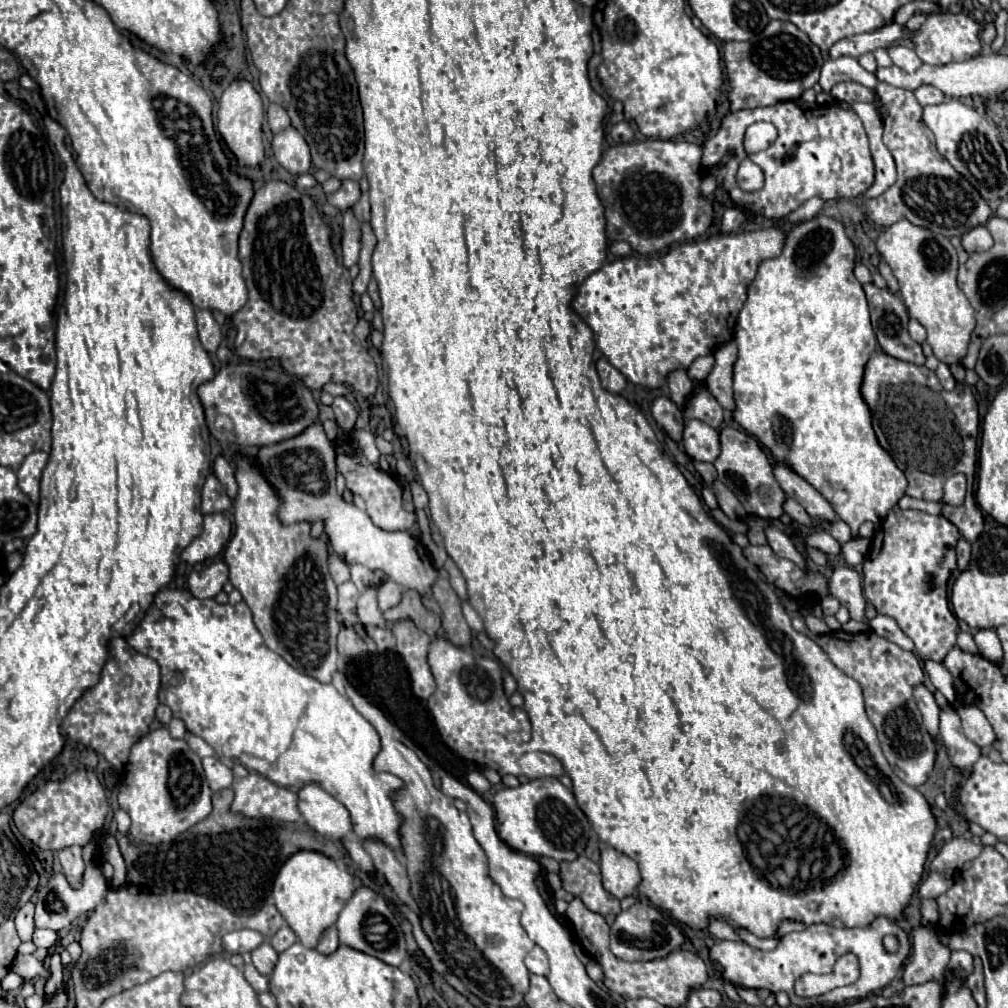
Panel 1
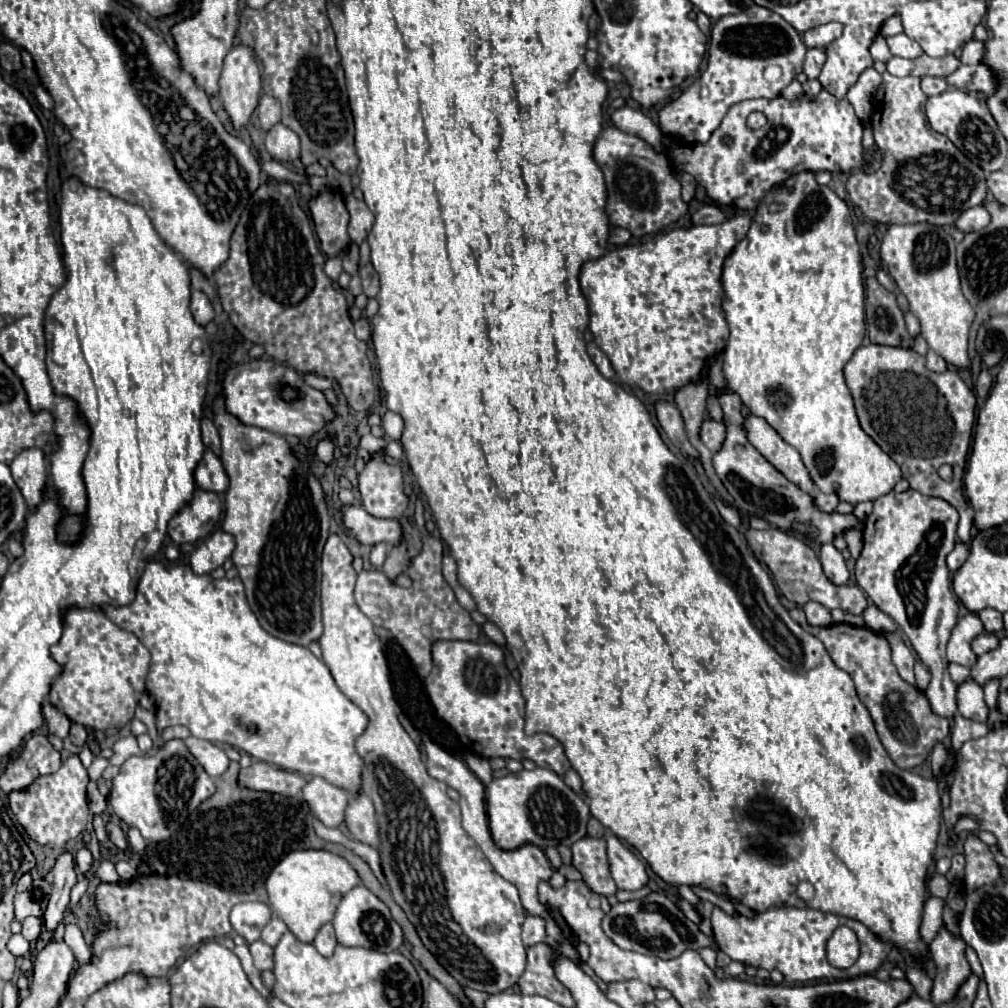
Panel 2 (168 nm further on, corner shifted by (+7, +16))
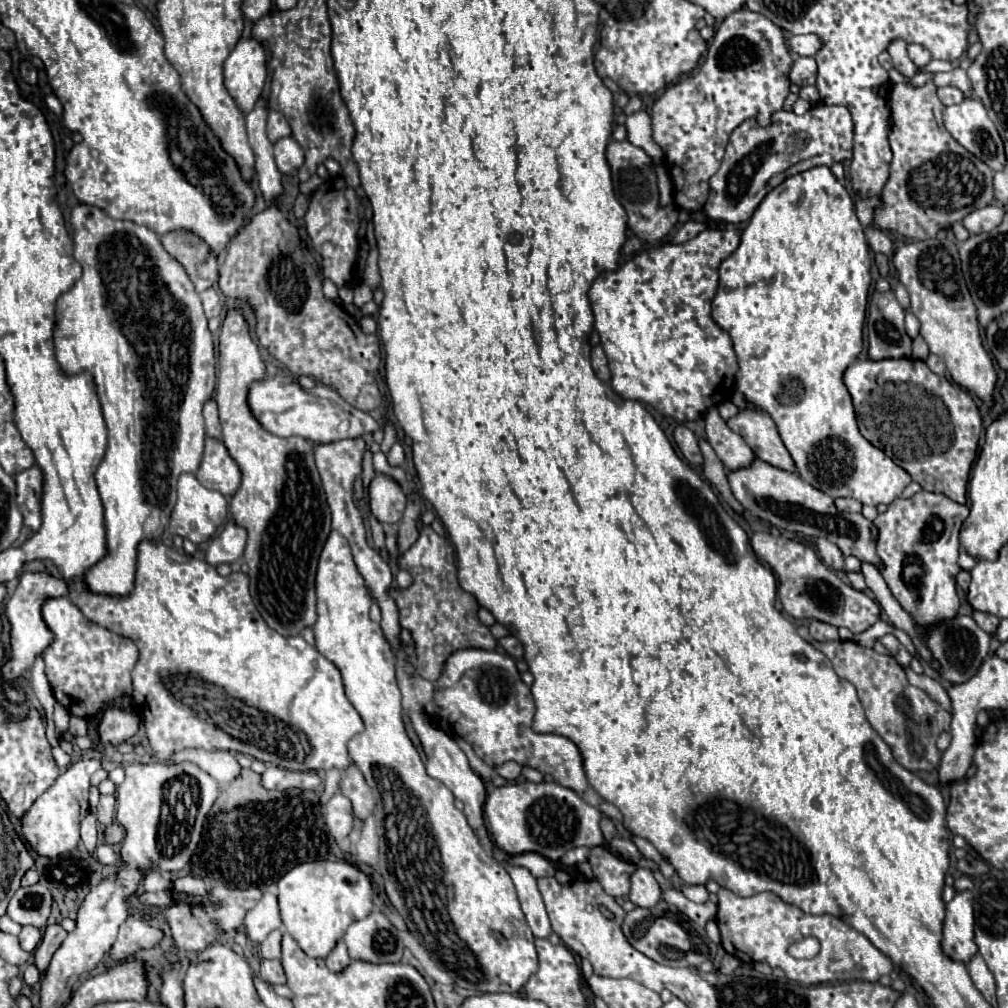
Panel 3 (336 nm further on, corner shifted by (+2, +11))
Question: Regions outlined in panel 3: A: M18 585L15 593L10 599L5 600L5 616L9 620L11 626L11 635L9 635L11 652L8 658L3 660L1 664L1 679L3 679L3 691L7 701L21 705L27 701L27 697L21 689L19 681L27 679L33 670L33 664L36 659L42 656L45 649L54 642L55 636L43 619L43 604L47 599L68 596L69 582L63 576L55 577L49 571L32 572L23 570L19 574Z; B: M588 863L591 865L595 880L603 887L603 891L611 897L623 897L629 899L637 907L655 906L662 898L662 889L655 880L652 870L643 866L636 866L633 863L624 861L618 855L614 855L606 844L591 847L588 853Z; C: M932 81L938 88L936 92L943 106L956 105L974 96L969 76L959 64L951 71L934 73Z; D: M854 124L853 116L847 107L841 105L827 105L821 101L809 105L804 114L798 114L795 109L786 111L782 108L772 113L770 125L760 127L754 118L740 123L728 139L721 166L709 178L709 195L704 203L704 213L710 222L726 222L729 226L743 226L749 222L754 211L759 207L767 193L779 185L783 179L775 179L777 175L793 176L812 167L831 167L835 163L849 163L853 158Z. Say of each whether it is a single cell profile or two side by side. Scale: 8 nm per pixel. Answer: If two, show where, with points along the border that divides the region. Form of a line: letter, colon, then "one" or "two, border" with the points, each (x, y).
A: one
B: two, border (636, 866), (628, 878), (629, 890), (627, 898)
C: two, border (938, 88), (945, 85), (955, 86), (965, 98)
D: one

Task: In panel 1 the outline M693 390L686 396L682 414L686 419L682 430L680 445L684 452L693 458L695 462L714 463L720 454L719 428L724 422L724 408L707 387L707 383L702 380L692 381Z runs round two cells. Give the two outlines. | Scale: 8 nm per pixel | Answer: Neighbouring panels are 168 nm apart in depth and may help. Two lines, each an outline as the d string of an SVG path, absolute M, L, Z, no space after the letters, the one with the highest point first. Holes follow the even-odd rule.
M702 380L692 381L693 390L686 396L682 414L686 420L697 419L719 430L724 422L724 408Z
M686 420L680 445L695 462L714 463L720 454L719 430L701 420Z

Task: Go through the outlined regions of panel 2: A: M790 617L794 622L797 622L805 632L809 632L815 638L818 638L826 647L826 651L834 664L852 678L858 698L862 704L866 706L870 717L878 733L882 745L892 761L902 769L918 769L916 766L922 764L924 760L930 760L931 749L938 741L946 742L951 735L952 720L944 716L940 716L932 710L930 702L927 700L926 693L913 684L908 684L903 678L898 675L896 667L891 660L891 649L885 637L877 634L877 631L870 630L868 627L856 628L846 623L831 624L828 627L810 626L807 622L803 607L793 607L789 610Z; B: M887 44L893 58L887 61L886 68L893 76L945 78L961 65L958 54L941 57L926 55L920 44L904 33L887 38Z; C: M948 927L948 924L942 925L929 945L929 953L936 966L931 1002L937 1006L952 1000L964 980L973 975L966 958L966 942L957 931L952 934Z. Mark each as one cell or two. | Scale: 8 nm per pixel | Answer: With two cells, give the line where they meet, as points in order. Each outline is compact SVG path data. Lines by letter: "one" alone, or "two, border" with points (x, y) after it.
A: one
B: two, border (922, 54), (913, 58), (893, 56)
C: one

